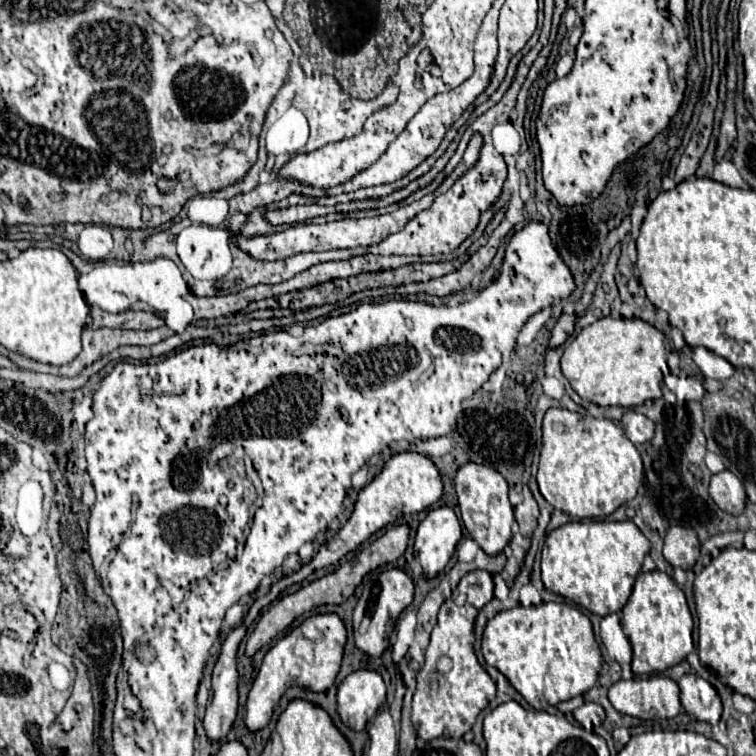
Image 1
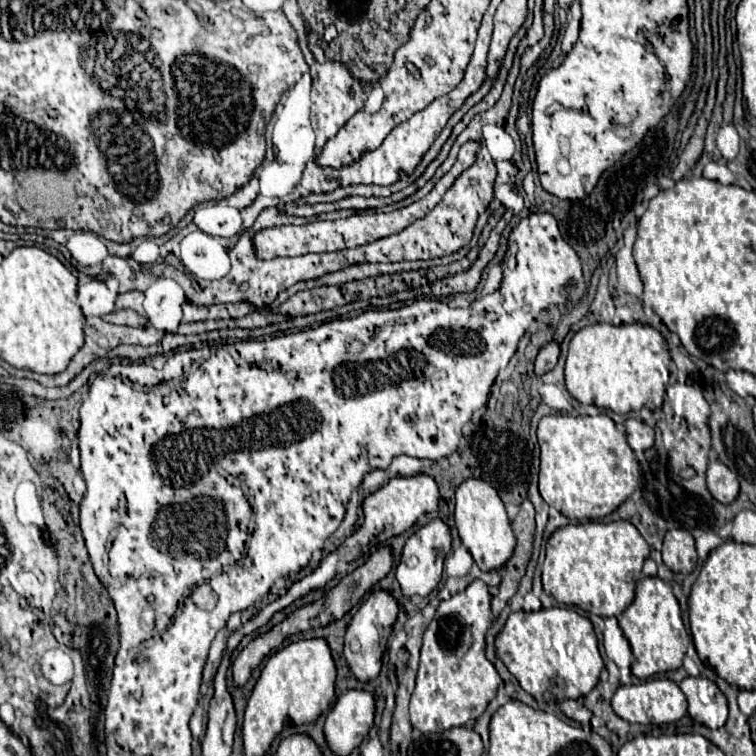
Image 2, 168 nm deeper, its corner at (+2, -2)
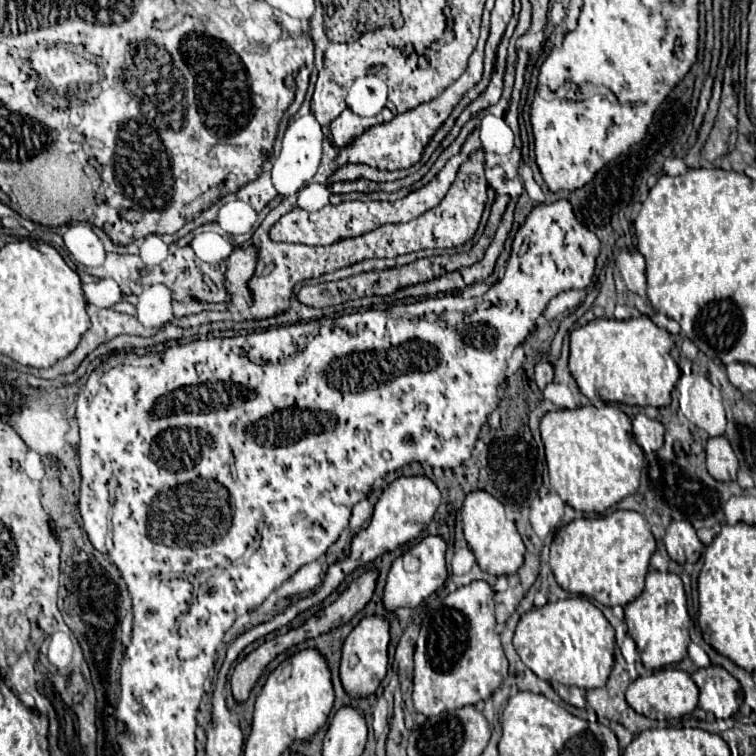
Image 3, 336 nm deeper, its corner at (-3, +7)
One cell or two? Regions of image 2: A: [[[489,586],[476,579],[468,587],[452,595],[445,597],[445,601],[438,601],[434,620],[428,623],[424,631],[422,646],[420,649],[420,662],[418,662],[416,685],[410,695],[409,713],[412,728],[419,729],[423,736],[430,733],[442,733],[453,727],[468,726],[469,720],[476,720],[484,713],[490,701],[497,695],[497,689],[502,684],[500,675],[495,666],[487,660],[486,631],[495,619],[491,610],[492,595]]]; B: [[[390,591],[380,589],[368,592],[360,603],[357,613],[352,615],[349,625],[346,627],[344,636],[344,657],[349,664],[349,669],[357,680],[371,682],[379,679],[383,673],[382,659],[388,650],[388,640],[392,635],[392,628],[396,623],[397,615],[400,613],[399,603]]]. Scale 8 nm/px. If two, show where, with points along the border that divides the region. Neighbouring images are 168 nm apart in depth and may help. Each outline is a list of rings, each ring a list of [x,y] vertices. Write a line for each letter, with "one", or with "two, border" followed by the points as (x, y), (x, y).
A: one
B: one

